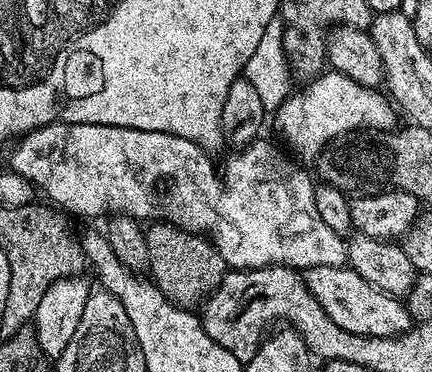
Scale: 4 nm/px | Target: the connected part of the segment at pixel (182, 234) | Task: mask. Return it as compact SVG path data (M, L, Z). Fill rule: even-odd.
M171 221L156 222L145 229L146 252L148 253L147 273L175 306L196 308L210 297L225 276L226 267L215 245L203 233L177 226Z

